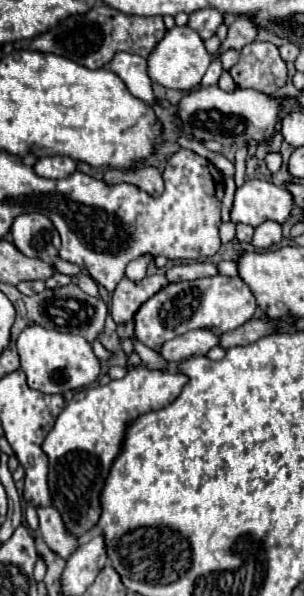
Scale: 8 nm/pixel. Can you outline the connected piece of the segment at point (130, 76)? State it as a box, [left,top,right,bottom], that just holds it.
[107,52,157,104]

